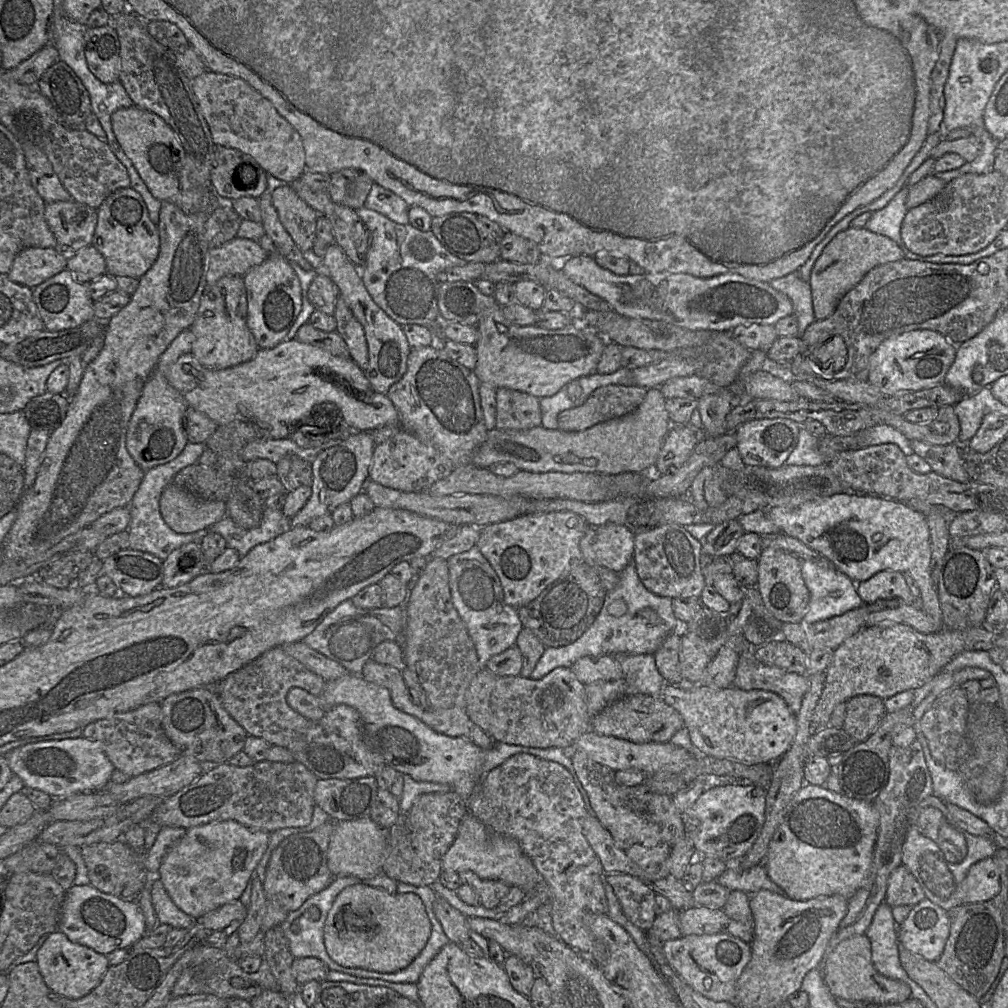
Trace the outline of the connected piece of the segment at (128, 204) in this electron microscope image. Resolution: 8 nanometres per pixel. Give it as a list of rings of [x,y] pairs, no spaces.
[[[130,187],[118,189],[97,208],[97,216],[91,245],[103,255],[106,274],[141,278],[157,259],[160,244],[157,225],[150,220],[141,195]]]

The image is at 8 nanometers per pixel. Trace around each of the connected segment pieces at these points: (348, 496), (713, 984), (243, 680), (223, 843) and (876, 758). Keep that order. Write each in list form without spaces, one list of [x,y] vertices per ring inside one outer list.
[[[352,431],[339,444],[320,452],[312,464],[312,494],[306,505],[292,518],[290,526],[308,526],[315,518],[331,514],[338,506],[349,503],[369,481],[375,443],[371,432]]]
[[[728,933],[681,936],[665,941],[662,951],[675,972],[695,991],[714,1001],[736,1003],[736,983],[751,959],[751,945]]]
[[[278,646],[230,673],[211,688],[219,696],[225,710],[248,735],[260,737],[271,746],[287,748],[295,761],[303,764],[318,779],[375,776],[387,762],[365,743],[364,724],[355,708],[339,704],[321,719],[310,720],[288,705],[286,698],[291,688],[299,687],[312,695],[319,695],[325,684],[326,681],[321,676],[310,671]]]
[[[234,820],[191,827],[163,858],[158,878],[175,905],[196,920],[240,899],[267,849],[269,836],[266,831],[248,828]]]
[[[966,667],[955,672],[942,670],[924,685],[913,690],[914,697],[908,706],[895,712],[887,712],[876,730],[865,741],[855,743],[851,749],[843,753],[840,762],[832,767],[832,771],[836,773],[840,781],[843,794],[850,798],[873,802],[889,779],[889,752],[893,735],[903,727],[918,726],[925,711],[946,690],[957,687],[970,679],[980,681],[990,676],[992,675],[989,671],[976,667]]]

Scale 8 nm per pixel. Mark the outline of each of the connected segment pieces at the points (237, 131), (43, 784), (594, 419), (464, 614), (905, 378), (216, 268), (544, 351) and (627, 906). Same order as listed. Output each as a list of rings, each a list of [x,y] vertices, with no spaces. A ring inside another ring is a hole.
[[[205,70],[193,79],[193,90],[216,146],[250,155],[275,182],[291,184],[305,173],[305,151],[299,134],[248,82]]]
[[[84,736],[26,744],[5,756],[12,772],[20,777],[24,786],[41,790],[54,799],[81,792],[102,791],[115,769],[103,747]]]
[[[610,384],[594,390],[580,406],[564,410],[557,417],[558,429],[579,432],[634,411],[648,389],[637,385]]]
[[[476,546],[451,556],[447,562],[453,604],[475,645],[480,666],[485,668],[492,656],[516,644],[517,637],[524,628],[518,609],[505,602],[497,573]]]
[[[913,330],[884,340],[869,357],[867,382],[883,396],[920,391],[941,385],[953,364],[956,345],[938,332]]]
[[[235,237],[209,250],[206,280],[212,286],[224,276],[244,276],[252,267],[261,264],[268,253],[259,241]]]
[[[495,304],[483,312],[475,325],[478,340],[474,344],[477,354],[474,372],[482,384],[544,398],[558,393],[571,381],[596,373],[608,341],[595,330],[577,320],[554,330],[514,325],[505,319],[501,309],[502,306]]]
[[[603,872],[603,881],[613,887],[626,917],[641,930],[649,931],[656,917],[656,892],[651,885],[622,872]]]

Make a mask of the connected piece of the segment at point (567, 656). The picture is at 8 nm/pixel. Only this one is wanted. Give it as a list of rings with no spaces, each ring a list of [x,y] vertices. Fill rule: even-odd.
[[[631,562],[624,570],[619,572],[620,579],[616,587],[609,591],[605,603],[594,623],[575,642],[562,647],[546,647],[542,657],[538,661],[531,677],[539,680],[558,667],[569,667],[581,657],[601,656],[617,654],[655,654],[665,638],[673,631],[679,630],[680,625],[673,612],[673,599],[659,596],[649,591],[641,582],[634,562]],[[616,602],[623,602],[625,611],[621,615],[613,615],[610,607]]]

